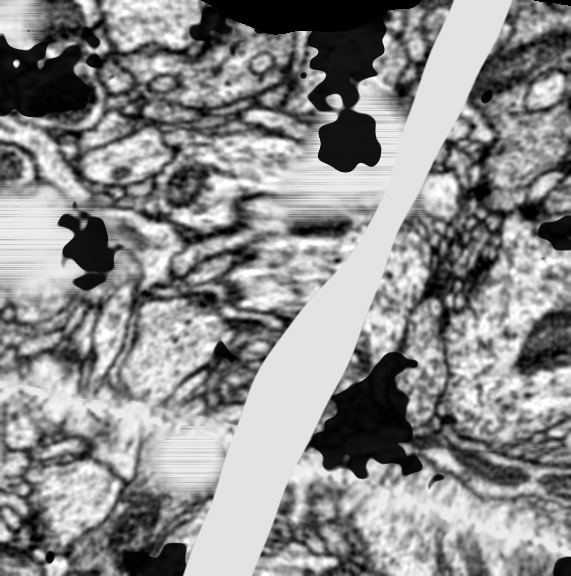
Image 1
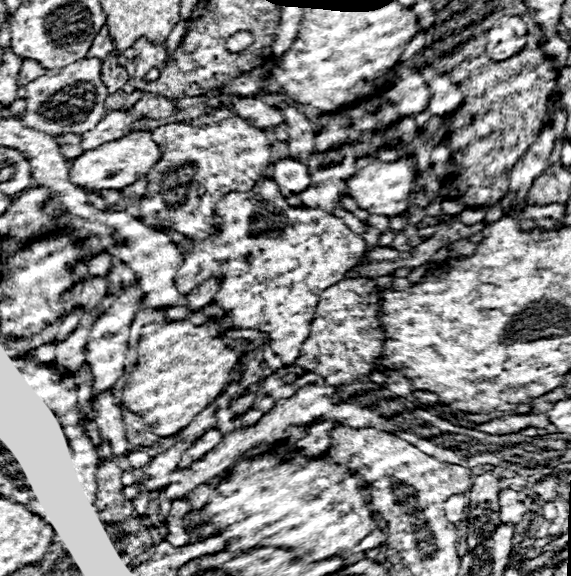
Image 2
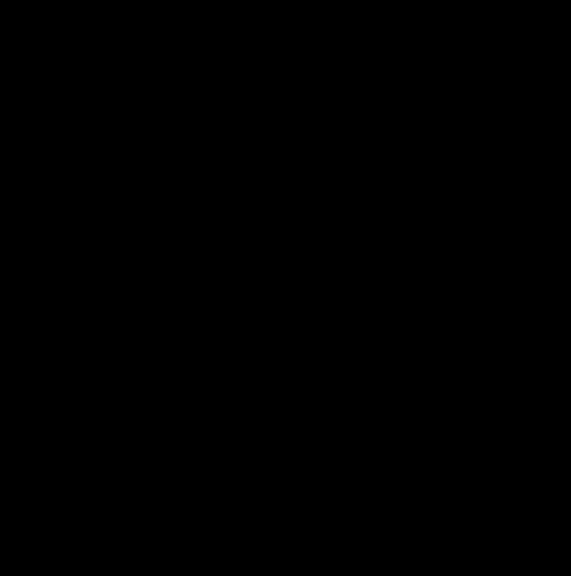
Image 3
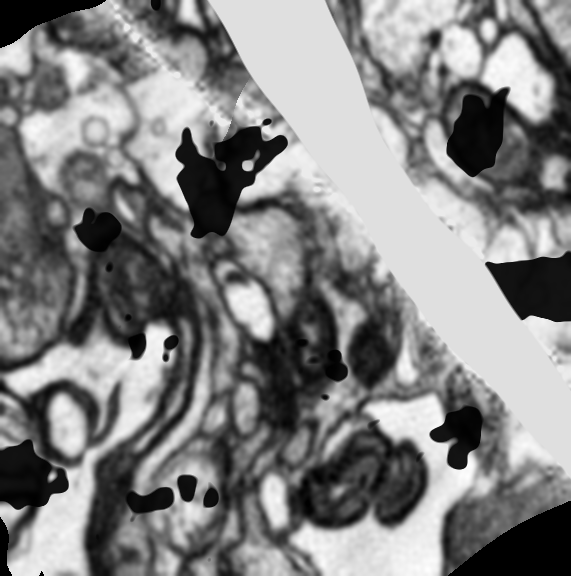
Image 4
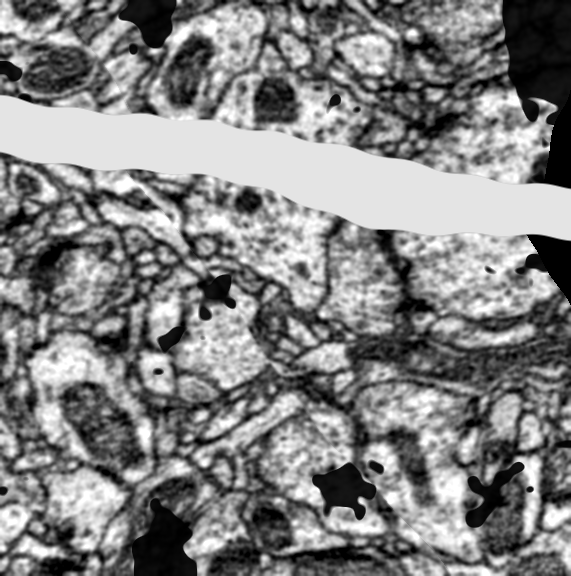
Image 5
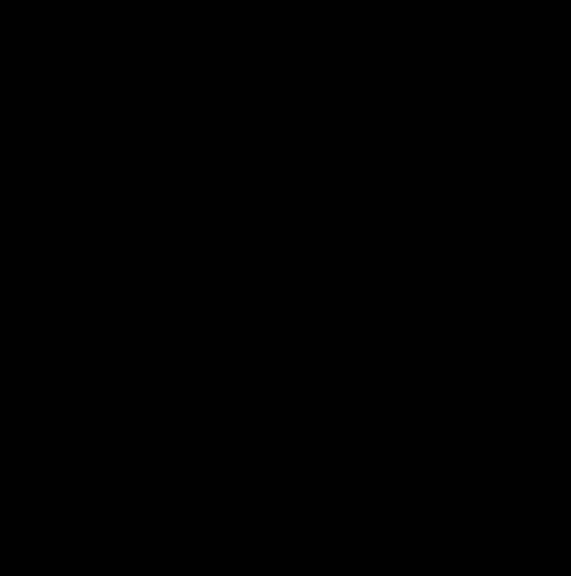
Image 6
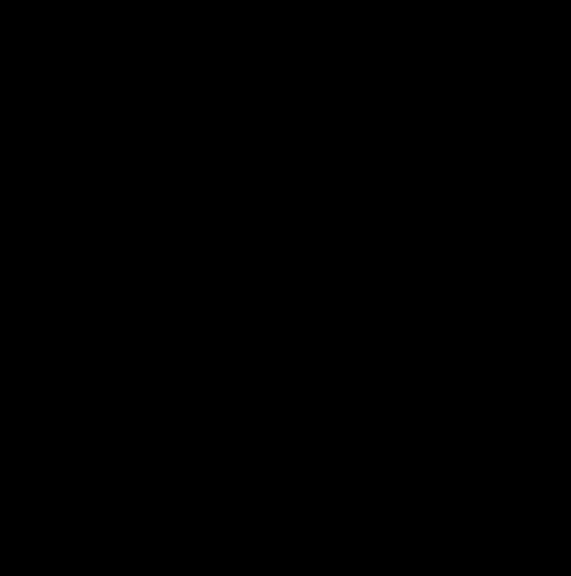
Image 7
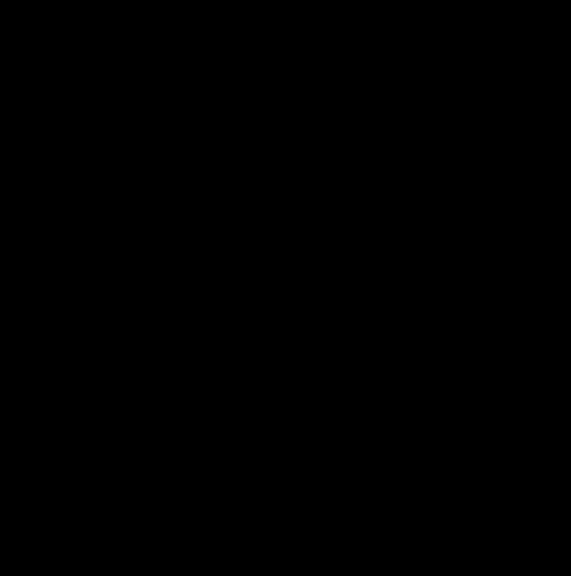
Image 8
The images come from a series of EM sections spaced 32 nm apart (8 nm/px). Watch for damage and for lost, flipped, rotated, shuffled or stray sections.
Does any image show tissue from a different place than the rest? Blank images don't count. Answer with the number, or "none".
4

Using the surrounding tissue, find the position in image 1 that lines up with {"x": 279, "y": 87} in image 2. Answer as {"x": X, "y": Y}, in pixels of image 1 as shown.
{"x": 302, "y": 102}

